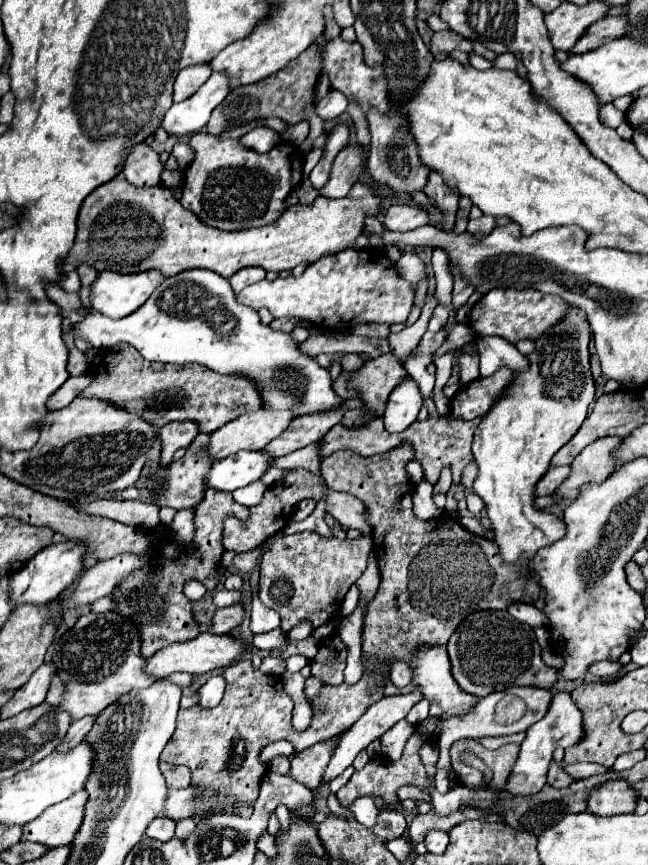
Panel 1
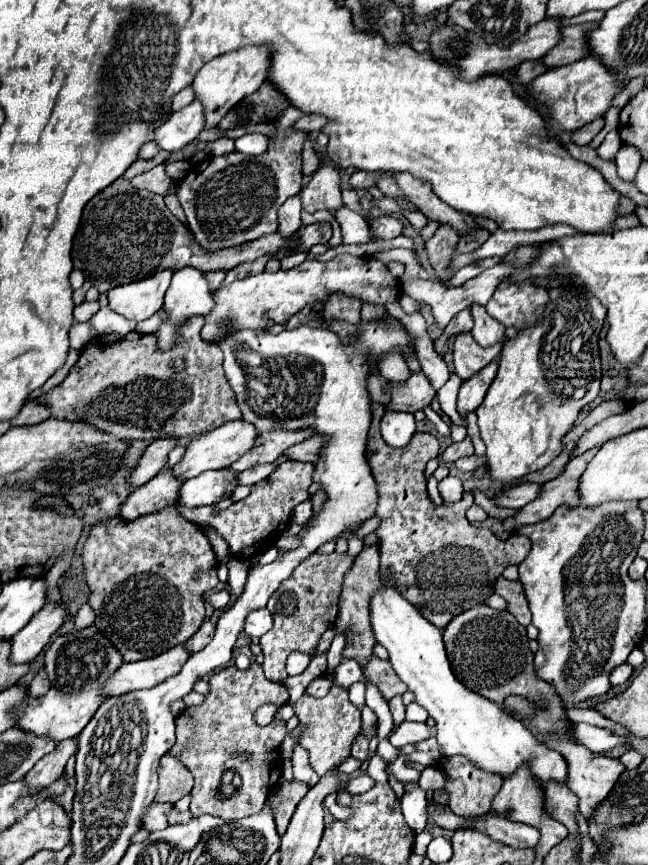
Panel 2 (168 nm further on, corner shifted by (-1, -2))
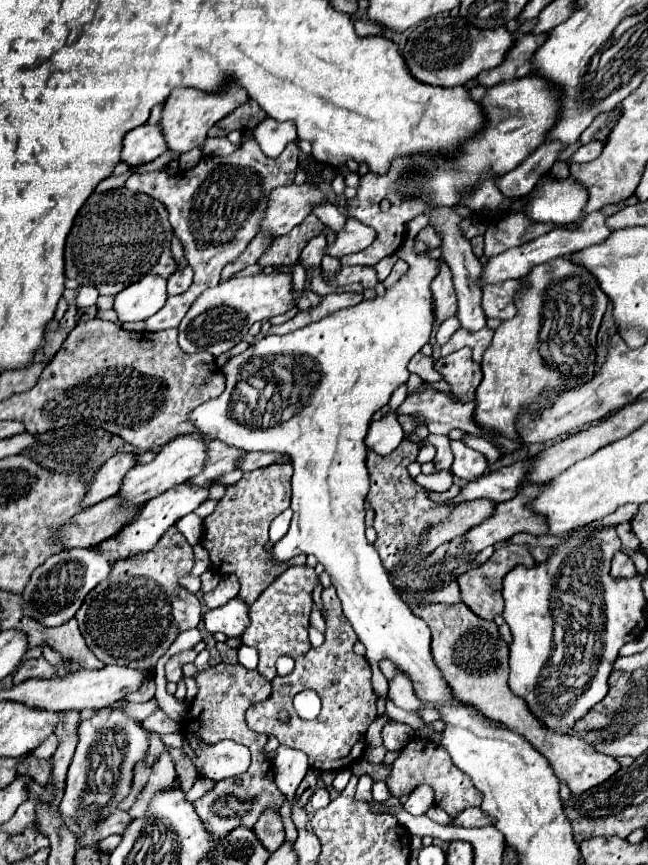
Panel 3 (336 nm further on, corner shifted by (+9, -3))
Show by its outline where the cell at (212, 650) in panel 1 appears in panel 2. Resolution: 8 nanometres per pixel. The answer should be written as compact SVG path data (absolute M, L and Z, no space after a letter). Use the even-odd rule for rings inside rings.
M176 645L156 657L142 659L136 663L124 663L120 671L116 671L106 683L104 683L104 693L108 697L112 695L122 695L128 691L136 689L150 689L164 679L176 675L186 659L190 657L188 649L184 645Z

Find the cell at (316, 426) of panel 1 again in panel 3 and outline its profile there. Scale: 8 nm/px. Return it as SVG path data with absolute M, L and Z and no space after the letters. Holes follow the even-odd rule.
M210 440L208 442L208 448L206 448L206 464L204 464L204 470L198 476L190 478L188 484L206 486L216 476L226 474L226 472L232 472L236 468L236 460L242 454L246 454L246 452L244 450L238 450L238 448L232 448L232 446L226 446L220 440Z

